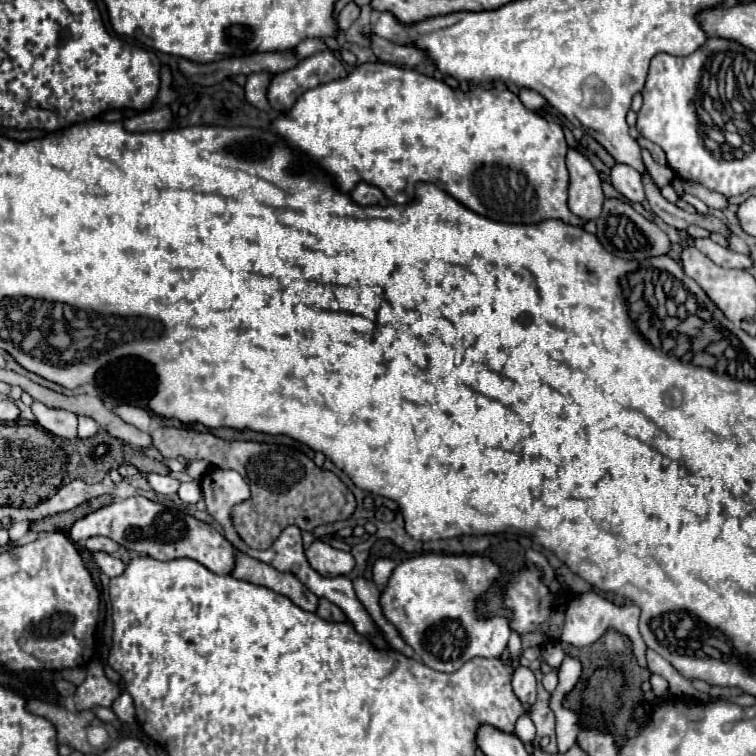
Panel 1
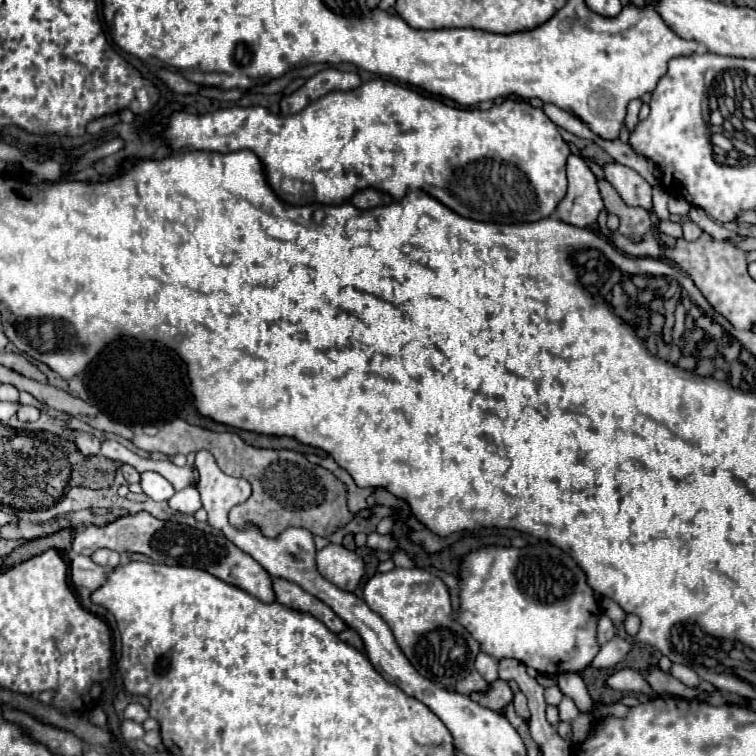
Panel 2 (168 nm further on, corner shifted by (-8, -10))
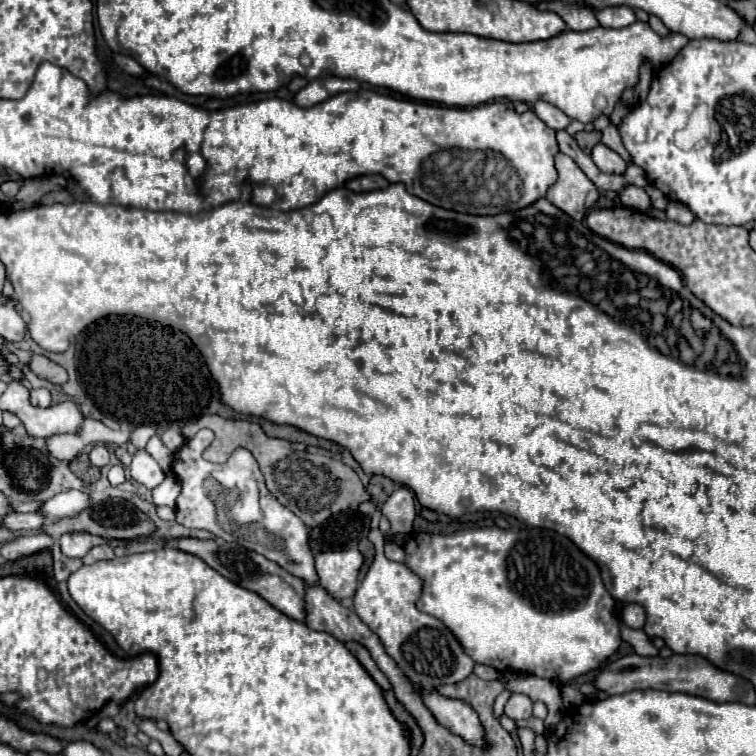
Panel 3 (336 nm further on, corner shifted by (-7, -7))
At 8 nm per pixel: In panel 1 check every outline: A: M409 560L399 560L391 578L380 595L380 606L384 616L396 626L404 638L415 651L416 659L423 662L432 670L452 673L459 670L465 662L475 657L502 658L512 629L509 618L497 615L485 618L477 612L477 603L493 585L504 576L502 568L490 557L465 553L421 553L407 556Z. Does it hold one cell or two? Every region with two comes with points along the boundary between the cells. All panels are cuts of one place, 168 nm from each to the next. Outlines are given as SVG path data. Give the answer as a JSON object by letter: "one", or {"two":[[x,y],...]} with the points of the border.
{"A":"one"}

